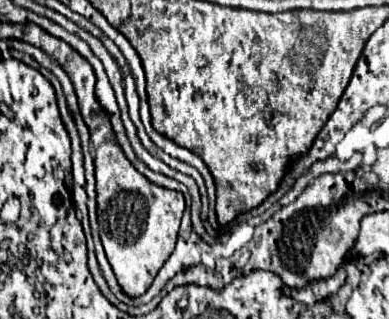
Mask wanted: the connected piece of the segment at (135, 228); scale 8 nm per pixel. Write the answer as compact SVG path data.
M27 23L27 43L51 55L73 81L83 121L89 127L91 141L95 145L95 181L97 181L95 191L97 191L97 219L101 229L101 241L121 289L129 297L143 295L175 249L177 229L185 209L183 193L163 189L147 181L147 177L143 177L129 163L129 159L125 157L125 153L121 151L115 139L115 133L109 123L109 115L97 103L93 67L71 45L49 35L39 25L33 23Z

